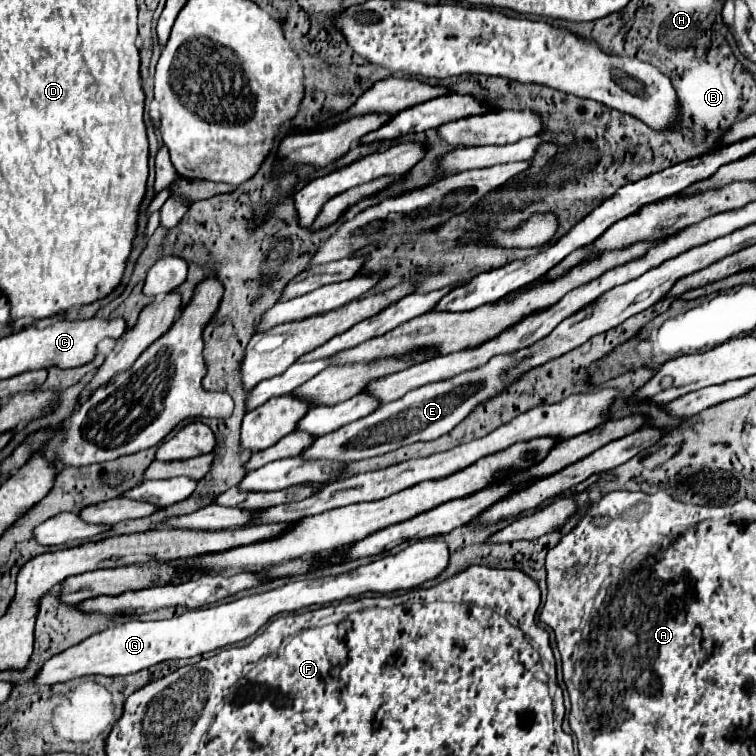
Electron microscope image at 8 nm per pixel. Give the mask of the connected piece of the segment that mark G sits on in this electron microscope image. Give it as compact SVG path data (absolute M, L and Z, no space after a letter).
M421 539L411 543L407 549L393 557L377 559L369 565L357 567L349 573L337 577L319 577L319 579L295 579L287 581L283 587L265 591L251 597L241 597L231 603L219 603L203 609L191 609L179 617L167 621L127 621L113 625L101 633L91 635L83 643L51 657L45 667L35 677L35 685L53 685L85 675L131 675L151 665L169 659L183 659L203 655L233 643L239 643L257 633L273 615L285 611L297 611L309 605L325 605L343 601L347 597L357 597L367 591L373 593L391 593L399 589L415 589L425 581L441 575L449 565L449 547L439 539Z

